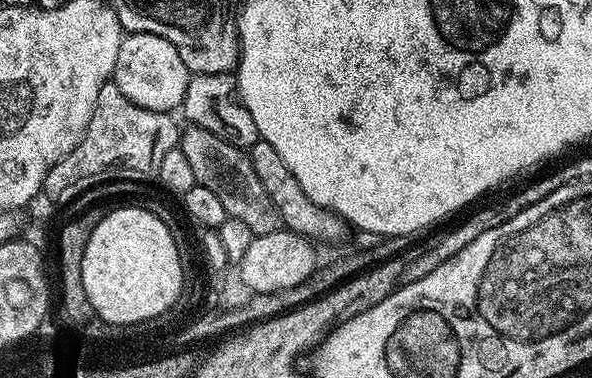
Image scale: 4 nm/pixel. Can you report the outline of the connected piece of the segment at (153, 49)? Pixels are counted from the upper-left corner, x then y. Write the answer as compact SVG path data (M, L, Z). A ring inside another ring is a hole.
M142 31L126 34L119 45L119 57L115 61L112 82L117 84L123 95L152 111L172 112L179 103L179 83L177 87L179 60L175 45L162 35L152 35Z

